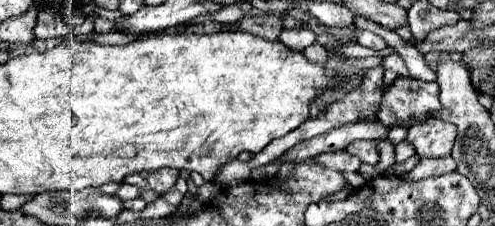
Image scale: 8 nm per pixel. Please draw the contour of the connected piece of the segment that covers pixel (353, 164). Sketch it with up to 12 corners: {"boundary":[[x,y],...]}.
{"boundary":[[348,151],[322,153],[316,161],[336,171],[358,171],[360,159]]}

